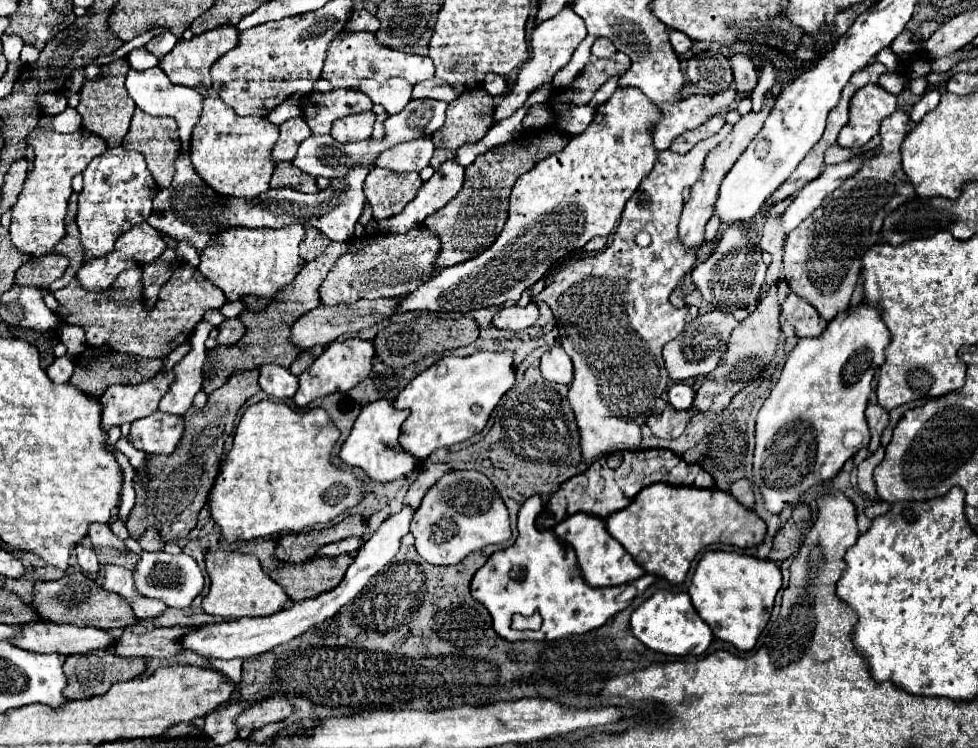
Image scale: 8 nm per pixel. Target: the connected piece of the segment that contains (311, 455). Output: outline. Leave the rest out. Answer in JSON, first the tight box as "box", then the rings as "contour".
{"box":[209,401,363,541],"contour":[[[259,401],[245,409],[233,435],[233,447],[225,455],[221,471],[209,491],[211,519],[221,527],[225,541],[249,541],[277,533],[299,533],[305,527],[327,523],[359,503],[363,485],[353,473],[343,473],[331,463],[331,451],[339,431],[329,415],[319,409],[293,411],[287,403]]]}

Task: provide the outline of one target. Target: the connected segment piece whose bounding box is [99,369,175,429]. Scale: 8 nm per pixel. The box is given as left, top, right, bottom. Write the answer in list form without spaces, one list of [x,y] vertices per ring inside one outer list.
[[[173,369],[157,373],[153,381],[143,381],[139,385],[111,385],[101,397],[101,427],[109,429],[113,425],[131,423],[135,419],[147,417],[157,411],[161,397],[169,391],[175,381]]]

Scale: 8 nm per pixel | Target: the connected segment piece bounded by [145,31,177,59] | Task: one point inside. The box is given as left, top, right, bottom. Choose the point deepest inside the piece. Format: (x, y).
(161, 45)

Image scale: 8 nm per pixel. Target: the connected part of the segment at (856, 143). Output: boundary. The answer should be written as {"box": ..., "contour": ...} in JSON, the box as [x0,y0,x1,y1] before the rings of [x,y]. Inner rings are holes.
{"box":[837,85,897,149],"contour":[[[865,85],[859,89],[849,107],[849,121],[837,137],[837,145],[847,149],[861,149],[881,129],[881,121],[897,109],[893,93],[881,85]]]}

